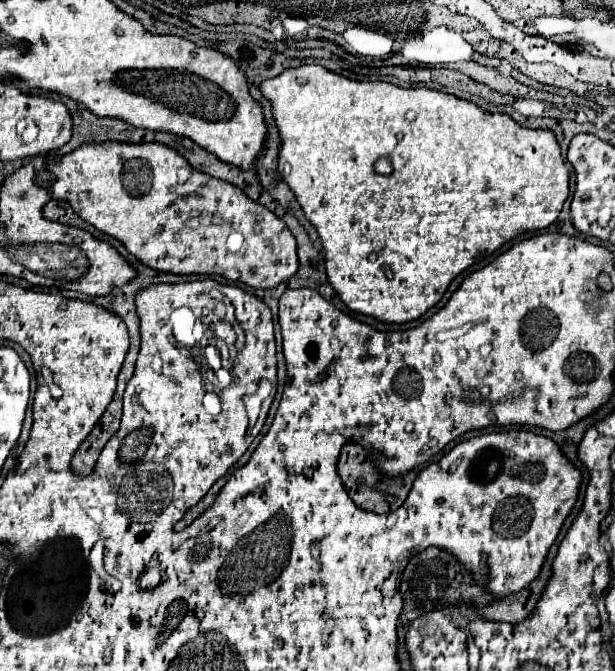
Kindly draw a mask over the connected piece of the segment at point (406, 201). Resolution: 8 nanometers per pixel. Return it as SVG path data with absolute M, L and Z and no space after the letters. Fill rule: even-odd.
M316 64L300 66L284 70L282 74L264 80L260 86L262 96L272 104L272 118L280 134L280 150L278 150L278 174L296 194L298 204L302 206L306 218L316 226L326 258L326 274L328 282L342 298L342 302L360 314L374 316L384 322L404 324L420 318L428 308L432 308L446 292L450 282L470 268L480 254L492 254L502 244L512 240L514 236L528 230L542 230L550 226L560 210L564 200L568 198L568 170L560 156L560 146L550 130L530 130L516 124L506 114L486 114L476 104L468 100L460 100L452 94L444 94L438 90L416 88L404 90L388 82L356 82L346 76L340 76L332 70L326 70ZM386 156L392 164L392 174L378 174L374 164Z

